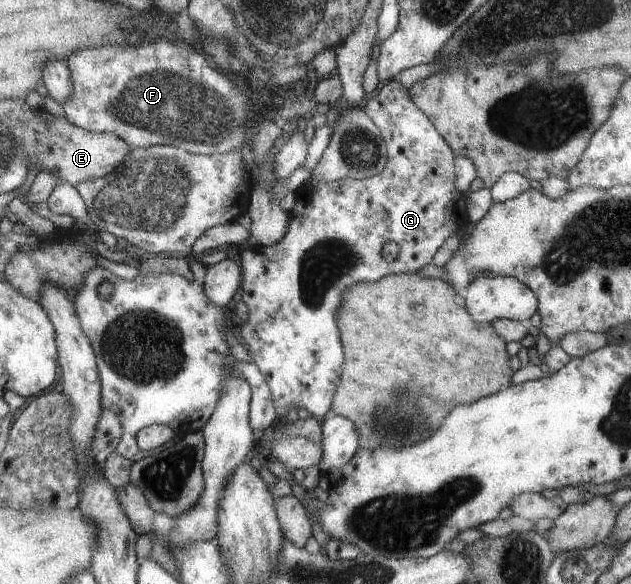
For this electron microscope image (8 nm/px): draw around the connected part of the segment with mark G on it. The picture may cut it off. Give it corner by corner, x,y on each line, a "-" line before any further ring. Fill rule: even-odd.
397,78
380,84
378,88
378,93
368,99
363,109
370,121
376,125
387,147
387,161
384,170
381,170
377,175
360,180
343,178
328,183
308,183
298,192
295,205
289,211
291,216
288,229
280,241
270,246
247,247
245,250
239,251
241,257
241,288
237,299
246,304
248,319
246,322
239,323
237,339
245,348
250,362
264,373
265,380
268,381
270,397
272,397
274,411
277,415
276,422
284,420
286,413
291,409
297,409
297,411
298,409
305,409
313,418
319,420
322,420
328,414
332,406
334,391
337,390
337,384
340,382
341,372
345,366
340,329
337,327
337,319
340,317
345,291
349,290
354,283
378,282
378,279
385,278
386,275
417,272
431,263
437,249
452,233
460,234
469,223
465,194
457,189
456,173
453,171
453,160
456,157
453,155
452,149
442,139
428,117
413,103
409,92
402,87
-
388,241
394,242
399,247
397,256
392,263
385,261
382,257
382,246

